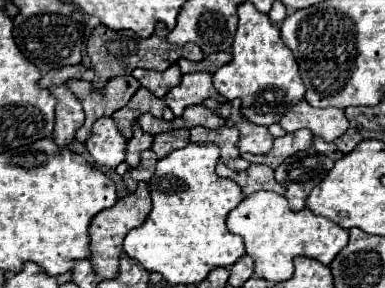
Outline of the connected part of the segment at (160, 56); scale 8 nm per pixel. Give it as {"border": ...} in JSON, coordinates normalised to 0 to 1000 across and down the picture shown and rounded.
{"border":[[[255,87],[239,108],[239,122],[223,149],[223,184],[239,212],[239,247],[244,247],[239,295],[244,302],[265,302],[270,281],[281,281],[286,267],[301,267],[301,260],[338,260],[353,233],[426,247],[426,240],[436,240],[436,226],[452,226],[468,198],[483,198],[494,212],[525,212],[525,177],[514,156],[504,156],[504,149],[442,156],[431,142],[431,122],[421,115],[421,101],[405,101],[395,115],[395,128],[369,135],[369,128],[353,128],[343,108],[291,108],[275,87]]]}

